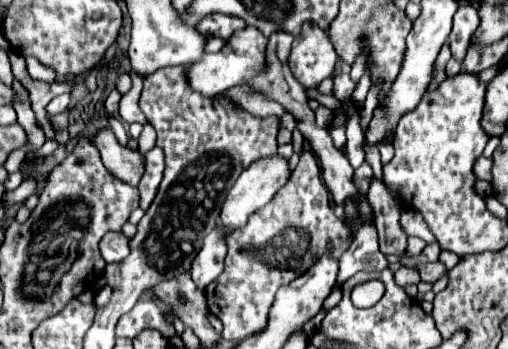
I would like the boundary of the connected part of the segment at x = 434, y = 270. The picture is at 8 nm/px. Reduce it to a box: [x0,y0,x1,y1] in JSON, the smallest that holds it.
[419,262,447,284]

